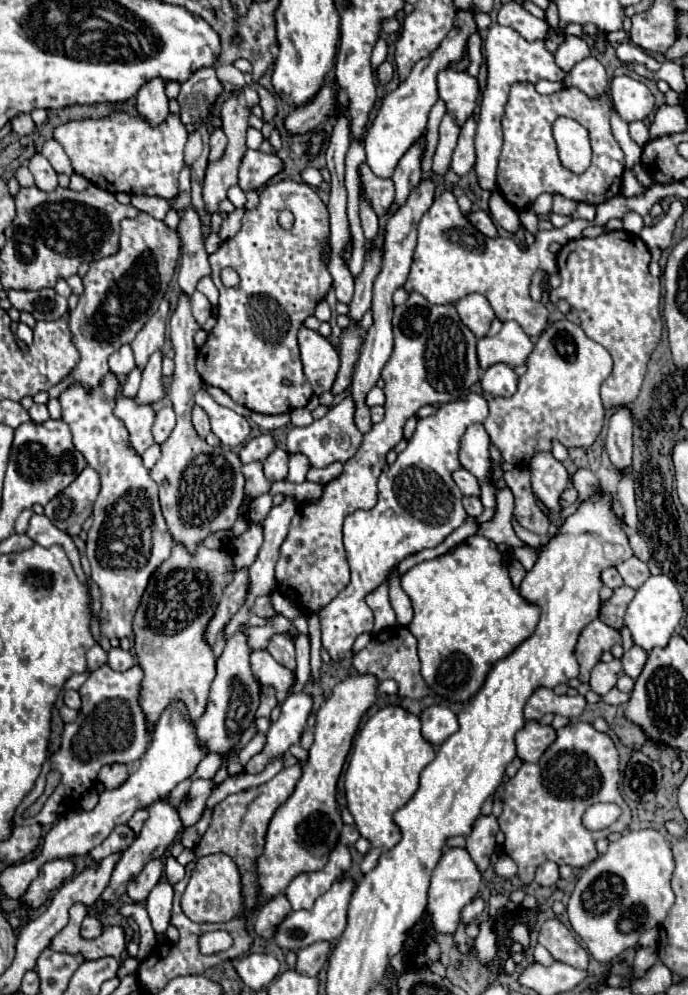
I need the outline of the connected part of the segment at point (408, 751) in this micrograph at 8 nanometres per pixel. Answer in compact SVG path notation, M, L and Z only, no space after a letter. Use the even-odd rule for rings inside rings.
M401 706L381 708L357 734L345 774L345 794L357 830L373 844L361 862L361 874L371 872L381 854L401 840L401 828L395 824L393 814L413 798L419 786L419 774L433 758L435 748L421 736L421 720Z

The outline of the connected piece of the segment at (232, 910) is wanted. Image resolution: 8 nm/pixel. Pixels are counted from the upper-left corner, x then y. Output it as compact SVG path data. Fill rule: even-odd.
M209 854L197 860L191 880L181 898L185 916L197 924L203 922L229 922L241 912L241 876L235 862L227 854Z

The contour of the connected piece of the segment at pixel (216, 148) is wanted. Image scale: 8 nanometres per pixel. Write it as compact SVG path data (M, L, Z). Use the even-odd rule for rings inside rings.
M215 128L211 132L211 154L209 154L209 160L217 160L221 154L223 154L223 148L227 146L227 136L221 128Z

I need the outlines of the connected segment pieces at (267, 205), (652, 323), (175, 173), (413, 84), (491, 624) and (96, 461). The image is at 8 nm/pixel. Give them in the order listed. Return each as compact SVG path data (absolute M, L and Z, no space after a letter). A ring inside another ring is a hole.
M281 180L275 184L267 184L259 192L259 206L255 210L245 212L241 230L231 238L221 242L221 246L209 254L211 264L211 280L219 288L219 306L217 306L217 324L209 332L207 342L197 352L197 372L201 378L225 390L233 402L247 406L253 412L261 414L283 414L295 408L307 406L313 390L309 380L303 374L297 330L307 316L313 314L317 300L323 300L331 288L331 276L325 264L319 264L319 248L329 238L327 224L327 206L319 198L319 194L303 182ZM281 208L293 208L295 222L289 230L279 226ZM231 266L241 276L239 288L225 288L219 280L221 268ZM289 378L291 386L285 386L283 380Z
M603 234L565 244L557 254L561 286L551 290L551 302L567 300L581 318L585 334L601 344L613 358L613 372L601 386L605 408L631 404L643 384L651 352L655 350L663 320L659 314L661 284L649 274L649 248L641 238L627 234Z
M113 112L97 120L69 120L55 128L53 138L71 158L73 170L107 192L145 194L159 198L173 198L179 192L177 180L185 164L183 152L187 144L187 130L179 114L169 114L157 126L151 126L147 120L129 116L125 112Z
M459 10L457 16L455 16L455 26L451 28L451 32L447 34L447 38L441 42L441 46L427 58L419 60L409 78L403 80L397 90L389 92L377 112L377 118L373 120L373 124L369 126L367 134L365 134L365 150L367 150L367 164L369 168L379 176L379 178L391 178L393 176L393 170L399 162L399 158L407 152L407 148L425 132L425 124L427 124L427 116L429 116L429 110L433 108L433 104L437 102L437 84L435 84L435 76L449 68L449 64L453 60L459 60L463 50L465 50L465 44L469 40L469 36L477 30L475 26L475 20L473 20L473 14L467 10Z
M479 534L435 560L415 564L403 574L401 586L415 610L407 628L419 642L421 674L433 694L451 702L469 700L495 662L531 636L541 614L539 606L527 602L513 586L499 546Z
M109 372L95 392L83 392L79 386L67 388L67 392L59 396L59 402L63 414L61 418L71 428L75 448L101 478L101 492L93 506L93 526L87 534L91 578L101 590L101 634L107 638L131 638L131 620L135 610L149 578L169 558L173 540L159 508L157 484L151 480L141 456L129 448L127 430L121 420L113 416L117 392L119 382L115 374Z

